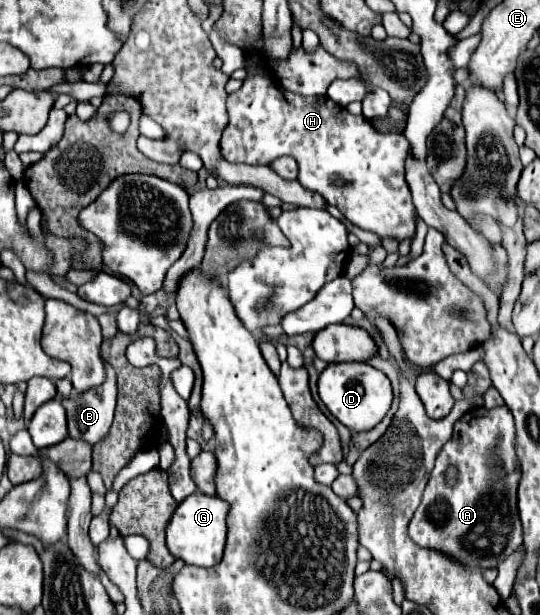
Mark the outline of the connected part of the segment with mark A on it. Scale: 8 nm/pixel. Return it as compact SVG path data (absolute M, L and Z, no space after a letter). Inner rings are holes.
M506 405L495 409L477 407L469 411L465 417L469 417L469 421L455 423L455 435L443 445L443 449L437 455L435 469L431 471L421 505L417 507L409 523L409 537L419 547L439 551L467 569L485 571L495 569L523 543L521 521L517 513L517 485L521 479L521 471L515 455L515 424L513 415ZM447 465L455 465L459 469L459 479L455 487L447 487L443 479L443 471L447 469Z

